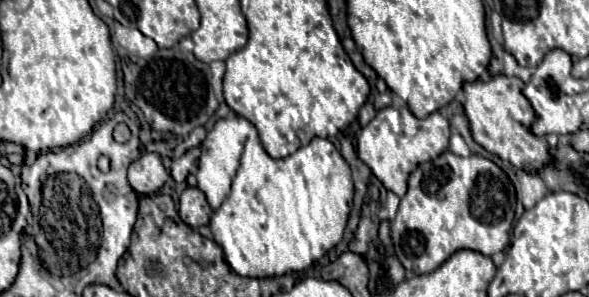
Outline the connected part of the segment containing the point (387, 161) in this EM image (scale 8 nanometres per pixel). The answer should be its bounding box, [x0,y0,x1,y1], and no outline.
[357,107,449,197]

